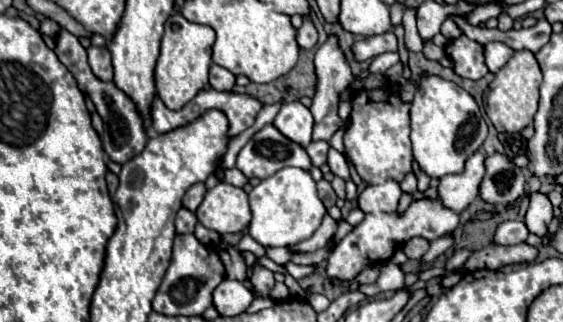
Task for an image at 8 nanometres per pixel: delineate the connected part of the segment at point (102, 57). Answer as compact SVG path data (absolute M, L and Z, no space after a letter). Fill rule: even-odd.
M90 46L88 50L88 64L92 68L92 72L100 78L100 80L110 80L114 74L112 74L112 58L110 58L110 52L108 52L108 46Z

